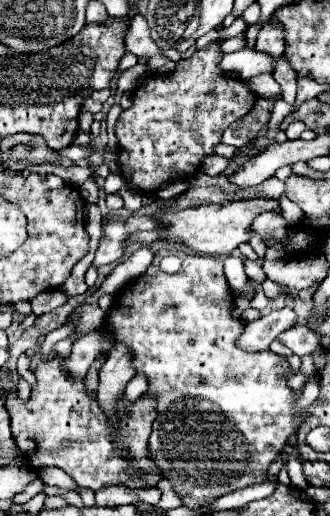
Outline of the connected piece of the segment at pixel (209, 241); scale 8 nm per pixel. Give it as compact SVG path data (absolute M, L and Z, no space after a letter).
M249 200L249 202L223 202L223 204L203 204L199 208L187 208L187 210L179 210L179 212L165 212L165 216L161 218L161 222L165 222L165 228L159 228L161 234L167 236L167 242L177 244L177 246L187 246L197 254L205 254L205 256L227 256L231 254L239 244L249 242L249 232L253 226L253 220L263 214L263 212L281 212L281 206L277 200Z

